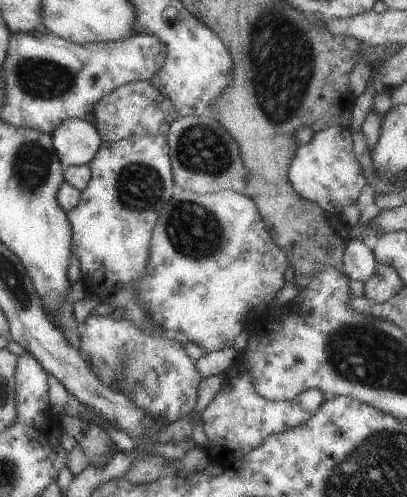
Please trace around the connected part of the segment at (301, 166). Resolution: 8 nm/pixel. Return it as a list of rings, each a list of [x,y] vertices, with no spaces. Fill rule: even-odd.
[[[338,125],[314,133],[309,143],[295,150],[289,162],[288,180],[297,195],[315,202],[328,213],[341,213],[356,203],[367,183],[362,165],[354,154],[352,130]]]

